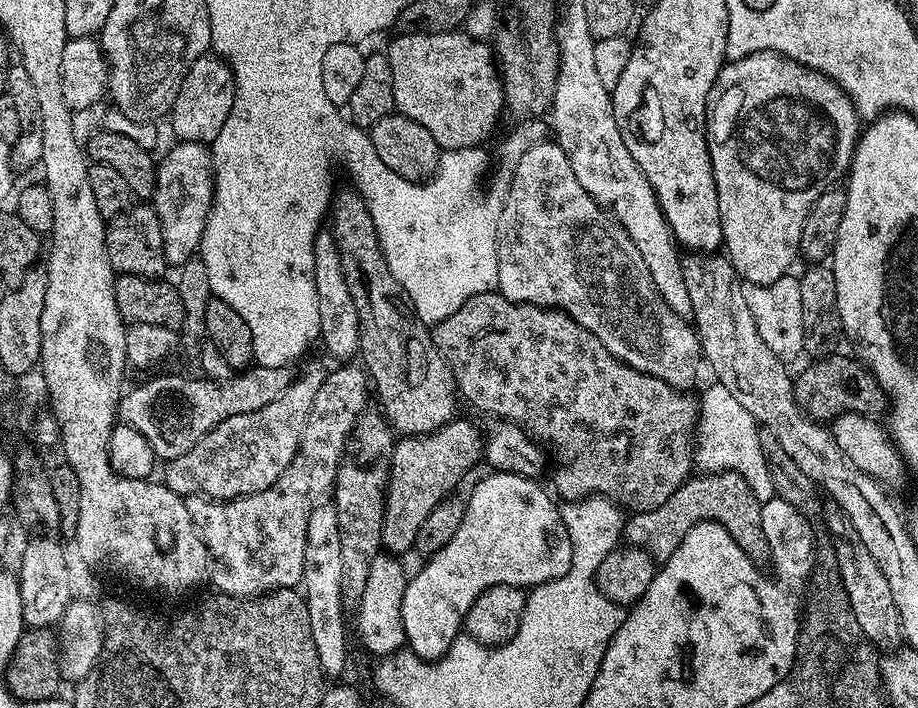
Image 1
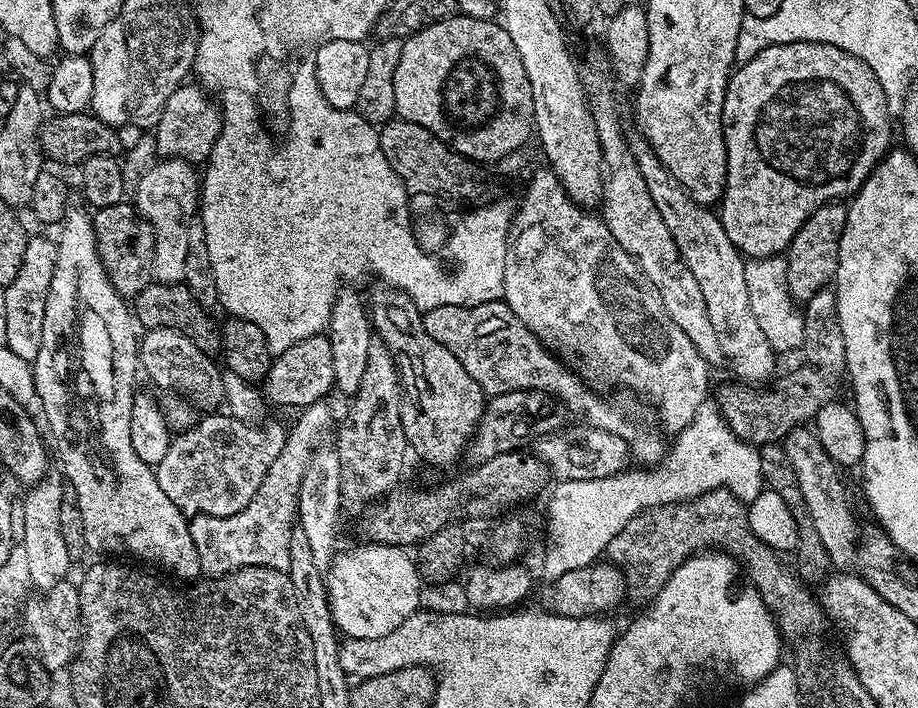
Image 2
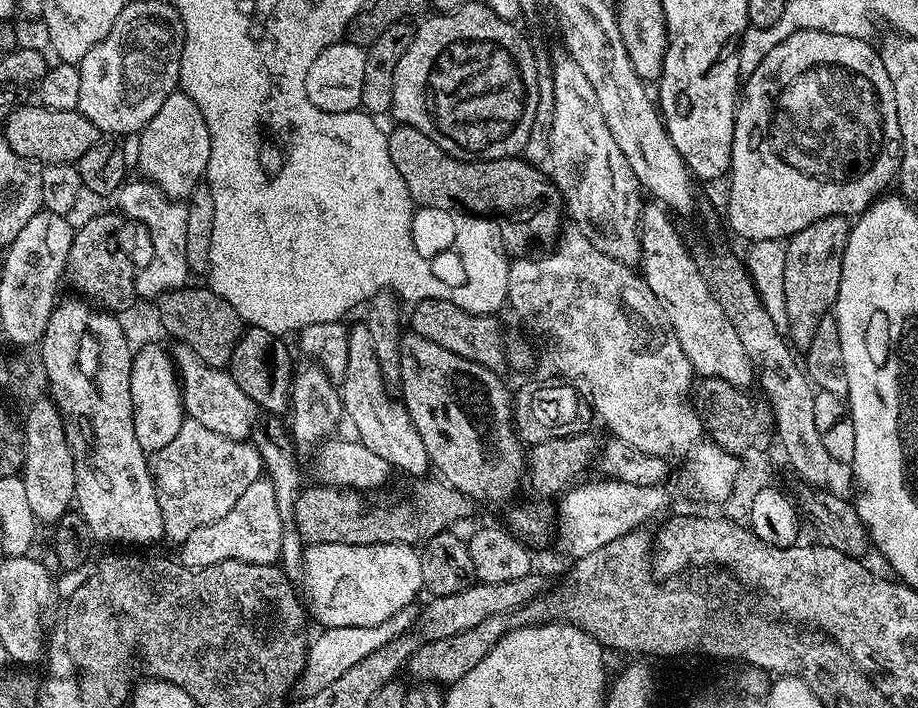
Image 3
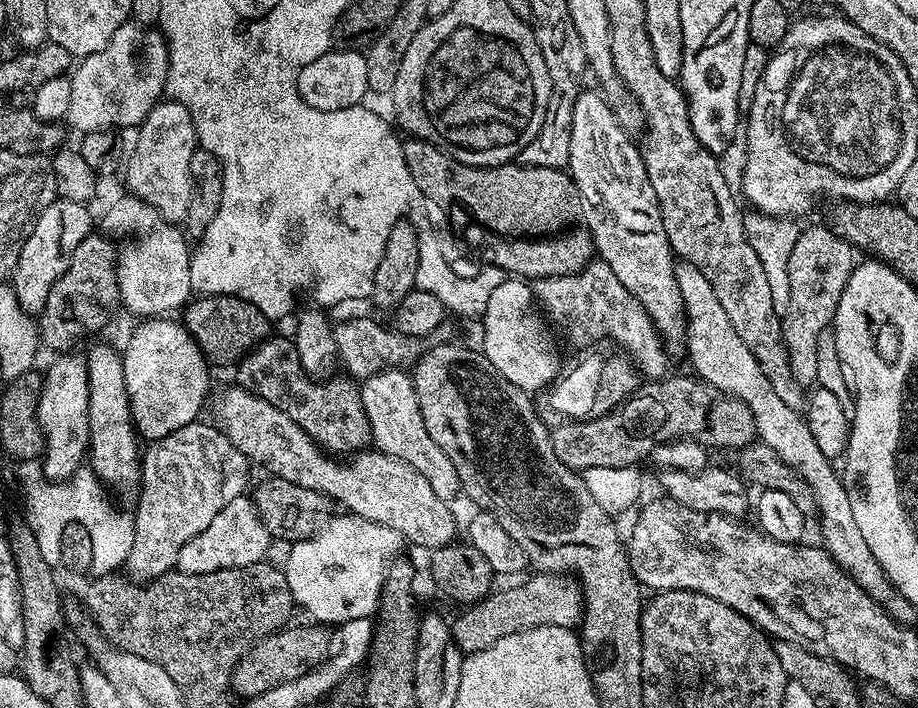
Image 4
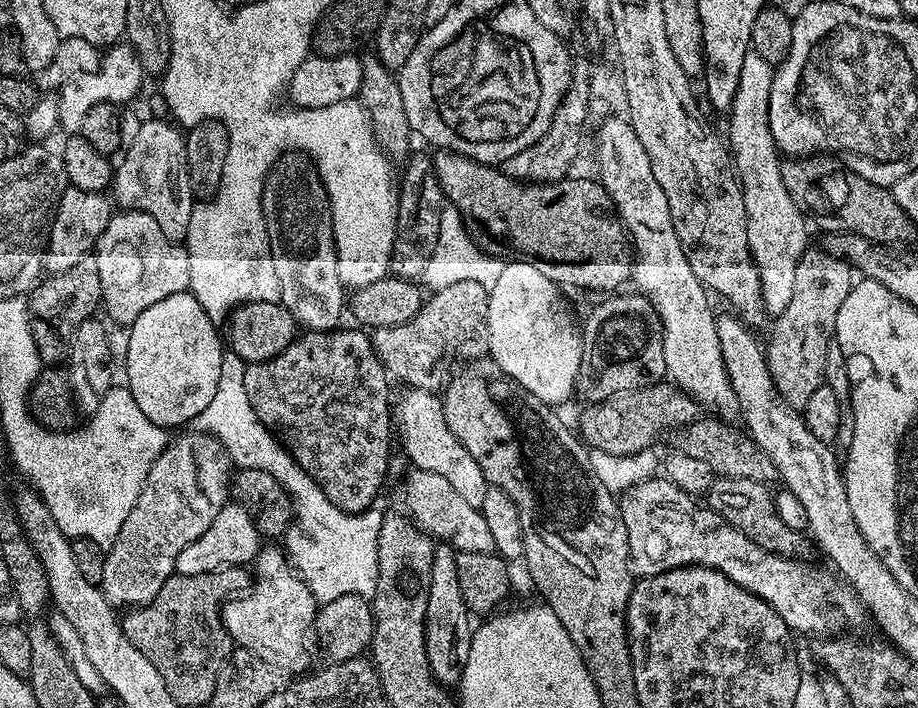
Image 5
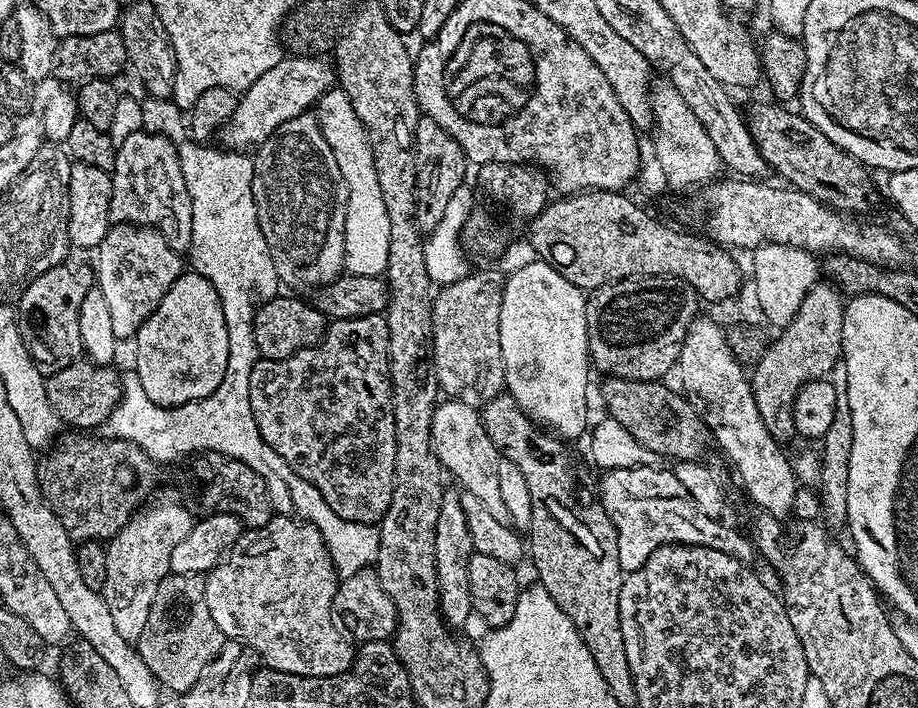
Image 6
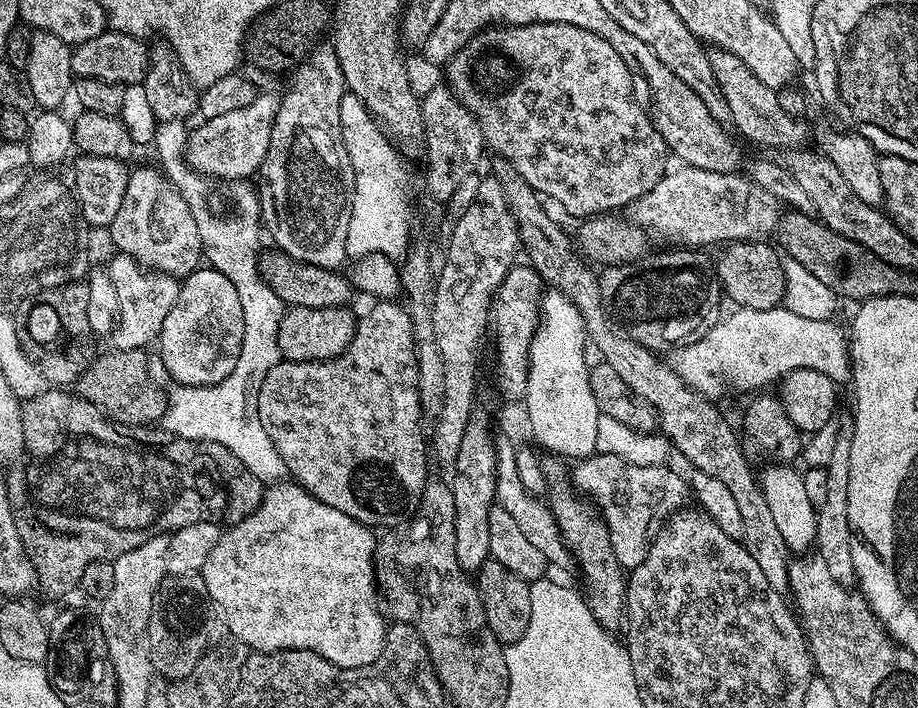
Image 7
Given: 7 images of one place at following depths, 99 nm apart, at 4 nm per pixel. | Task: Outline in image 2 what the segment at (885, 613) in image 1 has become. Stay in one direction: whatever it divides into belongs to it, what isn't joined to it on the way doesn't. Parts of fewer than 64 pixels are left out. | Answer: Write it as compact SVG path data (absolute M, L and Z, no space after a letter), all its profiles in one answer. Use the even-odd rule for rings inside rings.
M811 427L791 428L783 437L782 443L786 450L786 458L790 458L790 466L794 466L794 474L798 474L798 487L802 489L806 510L810 510L810 522L814 522L814 530L818 530L822 546L826 546L829 565L836 570L855 565L861 525L856 524L856 516L852 513L852 504L848 501L848 488L840 477L841 469L832 461L830 454L826 454L822 442Z

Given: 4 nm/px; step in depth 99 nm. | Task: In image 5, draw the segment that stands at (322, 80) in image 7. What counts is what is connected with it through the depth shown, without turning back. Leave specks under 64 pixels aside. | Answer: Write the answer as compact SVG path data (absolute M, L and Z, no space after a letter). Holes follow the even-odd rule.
M288 154L276 161L272 171L264 179L262 208L268 238L268 252L271 265L278 277L279 303L290 311L297 325L305 331L335 331L341 325L342 314L346 310L344 285L338 278L336 243L333 242L333 228L330 201L324 183L316 175L315 167L307 159L296 154Z

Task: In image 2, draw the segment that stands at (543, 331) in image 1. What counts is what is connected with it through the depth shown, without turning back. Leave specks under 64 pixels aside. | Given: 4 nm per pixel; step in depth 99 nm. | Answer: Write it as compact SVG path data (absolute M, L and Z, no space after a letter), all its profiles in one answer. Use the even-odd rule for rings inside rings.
M503 299L474 306L429 308L423 313L423 317L426 334L430 334L434 342L442 342L442 346L446 346L446 350L450 350L450 354L454 354L454 358L458 358L462 366L466 366L466 374L470 374L470 378L474 378L474 382L478 382L478 386L482 386L489 397L501 396L507 392L519 394L539 390L557 401L560 399L569 413L572 411L576 416L585 416L588 419L585 420L587 427L618 434L618 438L628 443L631 459L640 463L637 465L655 466L663 461L666 455L666 436L658 423L657 413L628 390L618 390L620 392L610 400L591 392L580 381L579 374L571 372L560 361L563 359L544 345Z

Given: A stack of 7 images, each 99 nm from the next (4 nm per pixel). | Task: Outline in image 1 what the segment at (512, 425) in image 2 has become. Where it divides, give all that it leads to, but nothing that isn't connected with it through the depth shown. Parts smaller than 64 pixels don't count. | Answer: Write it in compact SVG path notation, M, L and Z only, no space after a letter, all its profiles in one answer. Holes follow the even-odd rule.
M453 418L444 424L437 432L428 432L425 436L406 436L395 441L390 463L387 465L386 471L388 474L388 482L384 494L384 521L382 522L382 538L380 539L381 545L389 553L400 554L396 552L412 552L416 546L416 539L418 538L418 530L422 530L422 522L426 522L426 518L430 518L430 510L434 510L434 506L438 506L444 499L459 486L464 480L464 475L475 466L476 463L481 463L482 453L484 450L485 441L482 439L482 432L475 428L468 420L460 420L461 418Z

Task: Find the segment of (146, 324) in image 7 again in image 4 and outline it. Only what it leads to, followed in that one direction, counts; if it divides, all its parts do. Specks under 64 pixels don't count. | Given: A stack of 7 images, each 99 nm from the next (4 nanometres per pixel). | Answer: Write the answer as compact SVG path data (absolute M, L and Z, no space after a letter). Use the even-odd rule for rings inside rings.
M124 194L121 200L116 200L104 212L103 231L109 237L125 236L128 241L116 253L116 277L123 311L133 312L136 318L164 318L172 311L183 309L193 299L194 293L190 286L190 262L192 252L185 233L177 225L171 224L154 206L142 202L137 196Z

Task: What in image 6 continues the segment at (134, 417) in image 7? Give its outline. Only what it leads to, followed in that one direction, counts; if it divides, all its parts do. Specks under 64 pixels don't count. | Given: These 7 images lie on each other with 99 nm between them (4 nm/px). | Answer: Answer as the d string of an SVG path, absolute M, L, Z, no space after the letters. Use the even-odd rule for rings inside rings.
M81 358L75 364L52 372L45 379L46 396L58 421L73 424L76 430L96 430L115 410L121 396L121 377L115 367L101 366Z

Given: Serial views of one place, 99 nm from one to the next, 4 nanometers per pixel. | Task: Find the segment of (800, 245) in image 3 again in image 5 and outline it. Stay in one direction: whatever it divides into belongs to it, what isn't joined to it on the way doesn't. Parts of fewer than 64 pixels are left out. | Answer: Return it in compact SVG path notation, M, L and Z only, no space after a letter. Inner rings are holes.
M812 246L802 254L798 262L798 270L794 272L794 294L790 303L782 314L771 321L772 333L766 340L766 355L768 357L768 369L770 378L776 387L776 393L780 399L793 410L803 410L806 402L810 402L814 390L826 383L826 350L836 335L836 323L838 322L838 310L842 310L842 302L846 302L846 294L850 294L854 283L854 269L842 258L824 251L823 247Z

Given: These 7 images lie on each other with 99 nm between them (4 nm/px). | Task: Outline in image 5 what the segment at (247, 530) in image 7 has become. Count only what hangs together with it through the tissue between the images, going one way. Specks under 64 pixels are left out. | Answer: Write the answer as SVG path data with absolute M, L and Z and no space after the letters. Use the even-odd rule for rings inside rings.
M261 547L254 561L256 589L249 596L241 595L223 605L224 628L233 645L263 654L269 665L277 669L289 668L296 672L292 674L300 674L312 660L308 653L308 636L310 640L318 604L312 599L312 591L294 571L287 555L277 548Z

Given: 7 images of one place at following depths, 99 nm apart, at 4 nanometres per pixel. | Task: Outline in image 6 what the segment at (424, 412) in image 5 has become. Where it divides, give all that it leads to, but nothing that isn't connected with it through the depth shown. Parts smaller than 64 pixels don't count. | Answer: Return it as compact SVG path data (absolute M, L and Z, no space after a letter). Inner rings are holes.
M449 398L437 403L432 415L432 449L440 460L441 469L450 476L452 472L464 492L474 494L474 498L478 498L478 502L498 518L498 522L513 523L510 510L506 510L506 502L502 502L502 485L498 482L498 466L502 459L500 451L488 437L481 413L471 403Z

